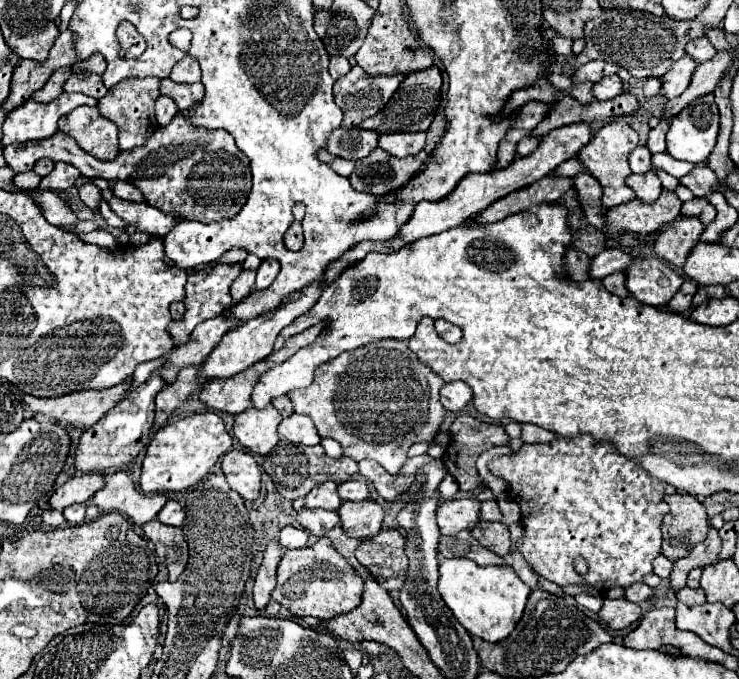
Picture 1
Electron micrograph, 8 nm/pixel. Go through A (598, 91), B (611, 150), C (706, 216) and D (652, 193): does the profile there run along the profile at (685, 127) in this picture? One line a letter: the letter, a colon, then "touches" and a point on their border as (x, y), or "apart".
A: apart
B: apart
C: apart
D: apart

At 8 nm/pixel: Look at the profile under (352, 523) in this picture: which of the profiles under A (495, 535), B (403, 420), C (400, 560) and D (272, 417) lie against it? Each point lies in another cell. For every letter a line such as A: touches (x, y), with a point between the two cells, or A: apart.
A: apart
B: apart
C: touches (371, 535)
D: apart

